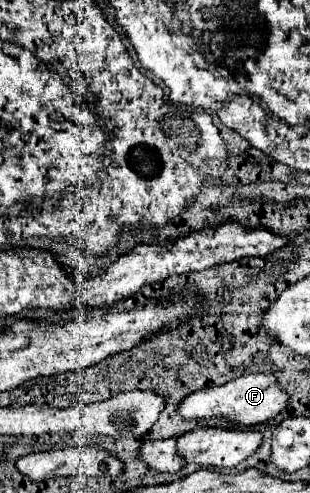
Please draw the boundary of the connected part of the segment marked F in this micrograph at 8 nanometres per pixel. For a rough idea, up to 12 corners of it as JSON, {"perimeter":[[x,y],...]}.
{"perimeter":[[247,374],[185,396],[183,420],[249,428],[275,418],[287,394]]}

